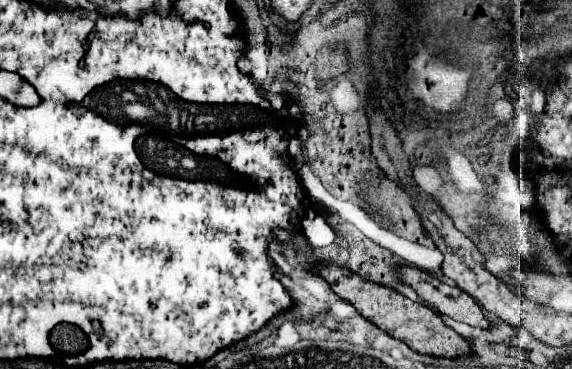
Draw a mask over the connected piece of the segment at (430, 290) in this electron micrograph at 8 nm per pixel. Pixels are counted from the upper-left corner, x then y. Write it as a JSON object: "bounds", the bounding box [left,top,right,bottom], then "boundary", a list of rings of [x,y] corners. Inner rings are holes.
{"bounds":[399,268,491,328],"boundary":[[[401,268],[399,276],[405,284],[409,284],[419,296],[423,296],[439,314],[449,316],[457,322],[491,328],[491,320],[485,316],[477,300],[473,300],[467,292],[457,286],[449,286],[431,274],[417,268]]]}

